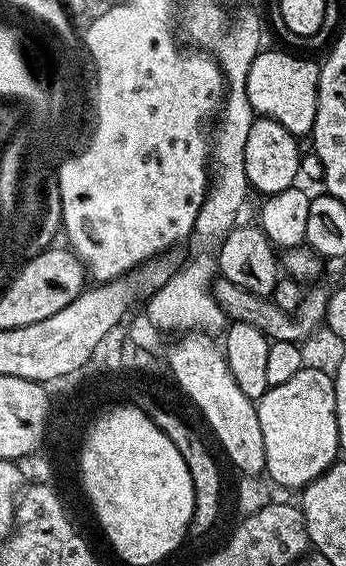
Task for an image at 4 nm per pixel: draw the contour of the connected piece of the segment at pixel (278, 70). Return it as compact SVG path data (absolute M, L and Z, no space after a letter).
M262 49L257 52L255 61L251 61L251 69L247 69L247 101L251 101L251 109L260 118L279 121L279 125L292 135L308 136L315 125L320 72L318 60L288 55L285 51Z

